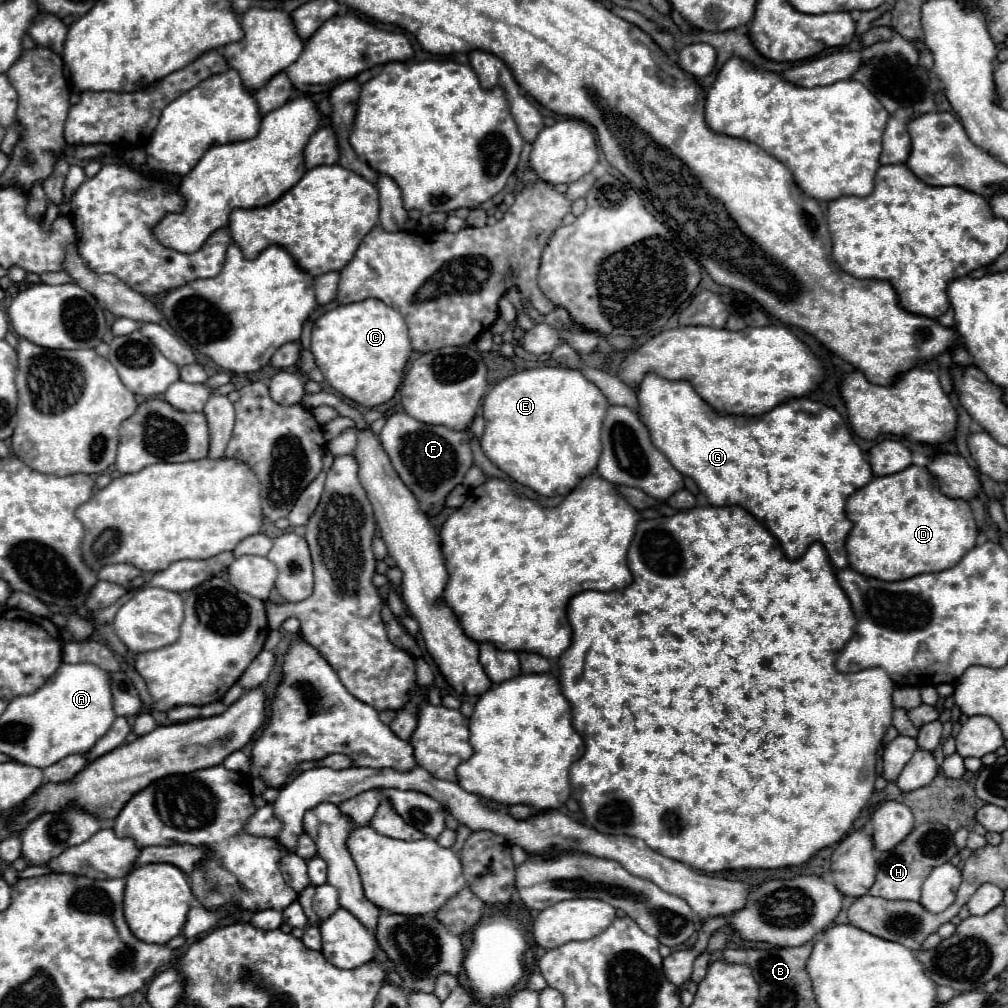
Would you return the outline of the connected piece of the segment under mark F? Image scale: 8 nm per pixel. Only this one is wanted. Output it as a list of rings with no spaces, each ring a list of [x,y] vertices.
[[[394,413],[386,419],[378,435],[382,449],[388,453],[396,473],[406,487],[418,497],[422,511],[436,513],[444,507],[446,495],[462,483],[466,471],[472,467],[472,435],[468,431],[452,431],[444,425],[426,425],[406,413]]]

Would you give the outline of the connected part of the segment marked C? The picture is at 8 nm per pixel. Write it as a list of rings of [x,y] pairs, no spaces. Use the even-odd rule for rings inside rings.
[[[364,299],[338,305],[316,319],[310,351],[326,383],[362,407],[376,407],[390,401],[404,375],[412,347],[404,317],[378,299]]]

